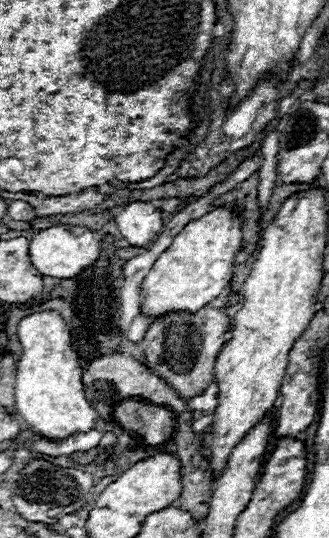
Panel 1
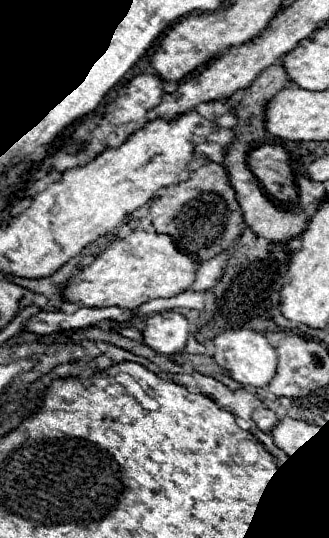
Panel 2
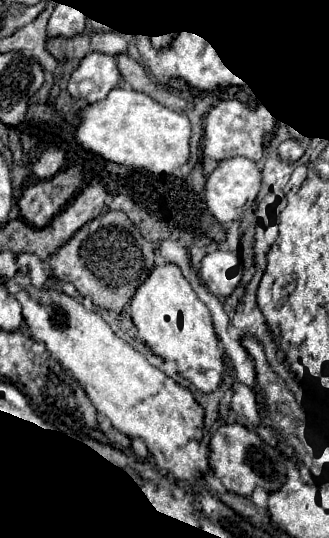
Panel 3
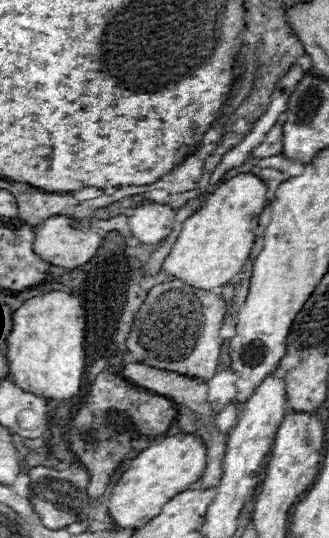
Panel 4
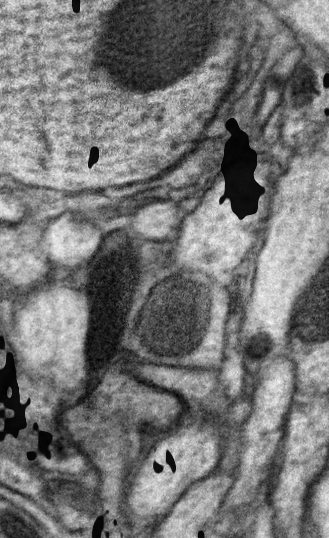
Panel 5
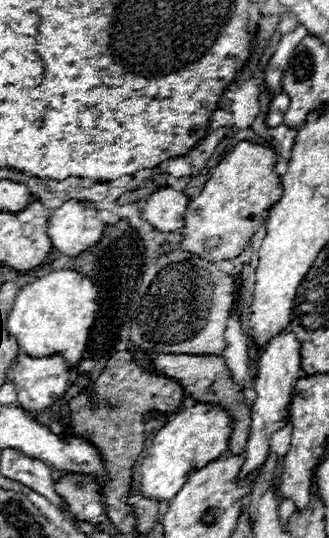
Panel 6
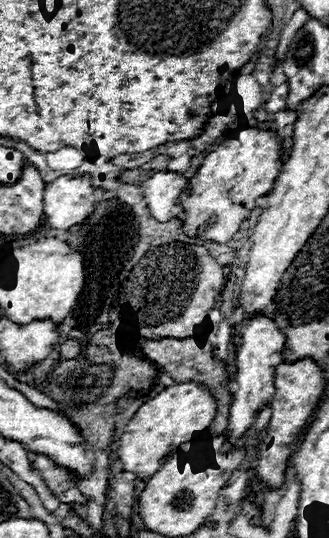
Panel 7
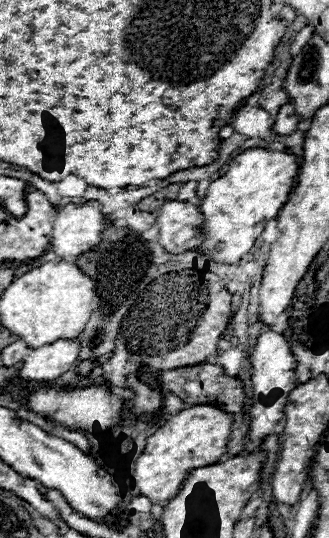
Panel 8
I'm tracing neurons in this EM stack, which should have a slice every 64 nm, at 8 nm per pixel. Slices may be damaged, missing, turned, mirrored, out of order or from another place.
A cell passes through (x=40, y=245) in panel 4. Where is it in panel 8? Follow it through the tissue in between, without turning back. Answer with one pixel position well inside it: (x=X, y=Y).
(x=78, y=227)

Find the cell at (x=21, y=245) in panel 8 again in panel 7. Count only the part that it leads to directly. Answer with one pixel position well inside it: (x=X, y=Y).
(x=15, y=212)

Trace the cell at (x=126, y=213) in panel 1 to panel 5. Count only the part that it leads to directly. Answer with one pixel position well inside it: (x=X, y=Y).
(x=158, y=221)

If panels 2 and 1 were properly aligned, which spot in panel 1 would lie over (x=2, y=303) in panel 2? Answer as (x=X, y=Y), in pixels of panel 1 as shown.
(x=295, y=154)

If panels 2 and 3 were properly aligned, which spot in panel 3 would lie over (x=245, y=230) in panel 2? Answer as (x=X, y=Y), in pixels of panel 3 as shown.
(x=106, y=214)

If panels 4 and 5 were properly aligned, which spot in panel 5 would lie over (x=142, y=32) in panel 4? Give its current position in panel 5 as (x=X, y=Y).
(x=134, y=31)

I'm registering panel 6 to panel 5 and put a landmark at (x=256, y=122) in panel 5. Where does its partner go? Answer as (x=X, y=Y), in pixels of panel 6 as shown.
(x=257, y=111)

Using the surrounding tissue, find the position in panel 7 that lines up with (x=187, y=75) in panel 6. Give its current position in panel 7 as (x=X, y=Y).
(x=187, y=61)

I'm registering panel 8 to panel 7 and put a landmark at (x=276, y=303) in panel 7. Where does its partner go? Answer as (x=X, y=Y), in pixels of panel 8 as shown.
(x=284, y=329)

